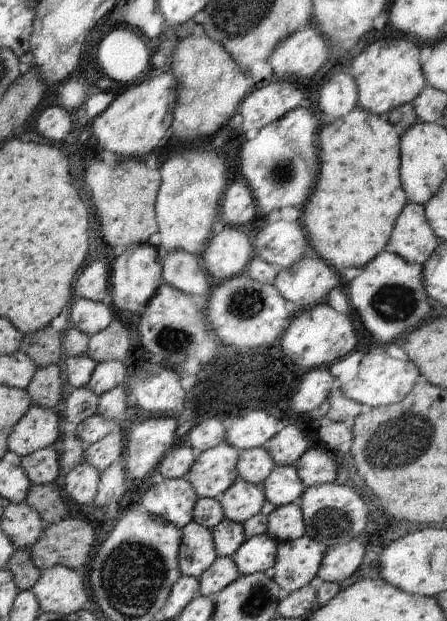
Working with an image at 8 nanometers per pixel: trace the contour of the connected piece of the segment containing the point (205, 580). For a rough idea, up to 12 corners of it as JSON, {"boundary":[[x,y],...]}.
{"boundary":[[217,557],[200,576],[209,597],[239,578],[231,557]]}

